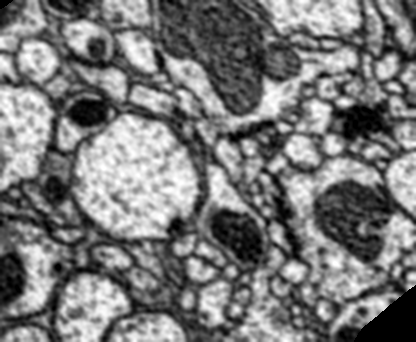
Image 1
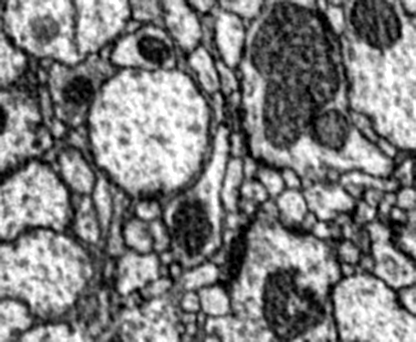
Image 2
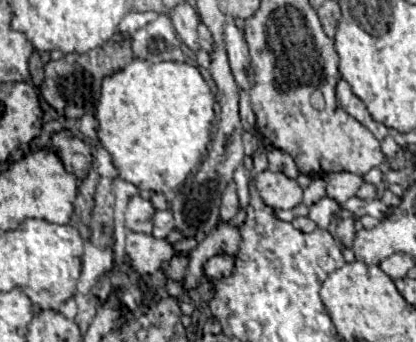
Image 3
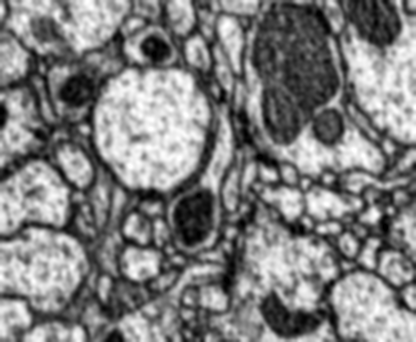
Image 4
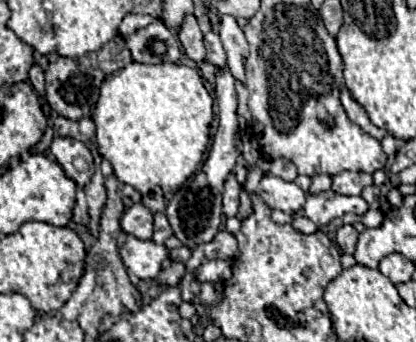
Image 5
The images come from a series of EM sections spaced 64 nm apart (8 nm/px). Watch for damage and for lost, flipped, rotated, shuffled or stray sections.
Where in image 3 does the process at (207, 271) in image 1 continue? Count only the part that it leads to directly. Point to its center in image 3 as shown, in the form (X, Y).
(140, 216)

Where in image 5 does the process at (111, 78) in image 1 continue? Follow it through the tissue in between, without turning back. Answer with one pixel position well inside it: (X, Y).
(178, 4)

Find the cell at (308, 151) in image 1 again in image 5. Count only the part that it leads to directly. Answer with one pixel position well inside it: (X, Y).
(281, 195)

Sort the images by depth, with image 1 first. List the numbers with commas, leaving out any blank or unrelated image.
1, 2, 4, 5, 3

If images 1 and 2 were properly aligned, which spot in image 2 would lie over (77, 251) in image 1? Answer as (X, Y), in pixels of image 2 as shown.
(56, 152)

